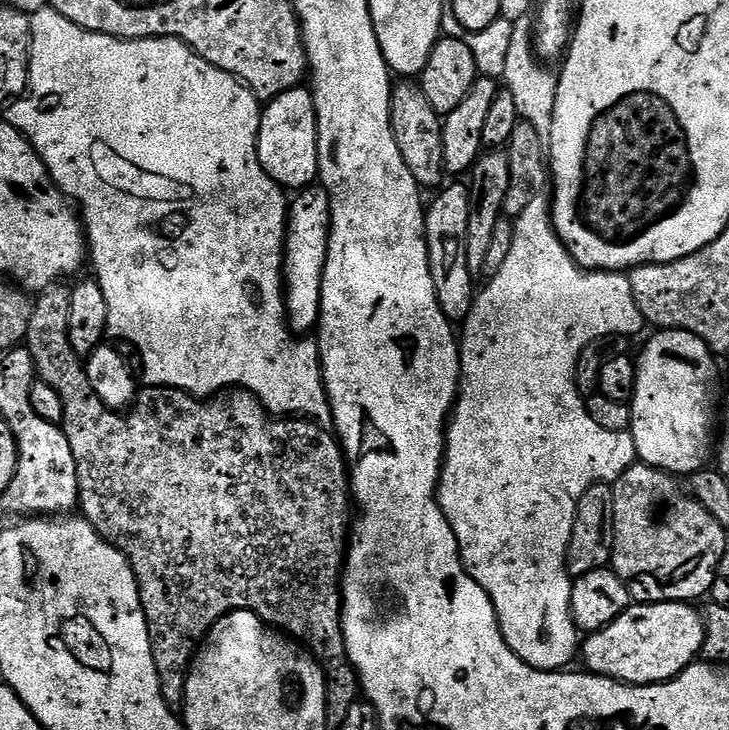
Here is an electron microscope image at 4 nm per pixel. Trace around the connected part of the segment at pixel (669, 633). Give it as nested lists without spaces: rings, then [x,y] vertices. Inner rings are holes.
[[[662,602],[661,604],[629,603],[628,609],[614,622],[602,630],[591,633],[582,644],[583,667],[595,676],[605,676],[618,680],[622,684],[660,684],[663,680],[672,680],[682,670],[686,670],[701,655],[704,647],[704,618],[695,612],[688,602]]]

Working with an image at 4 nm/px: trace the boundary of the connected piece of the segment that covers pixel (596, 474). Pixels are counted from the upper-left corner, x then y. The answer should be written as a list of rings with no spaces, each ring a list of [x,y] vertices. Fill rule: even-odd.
[[[541,194],[534,198],[534,202],[530,202],[530,206],[526,206],[526,210],[522,210],[520,216],[515,217],[514,220],[514,242],[510,246],[510,255],[506,258],[506,262],[502,262],[502,270],[491,273],[488,285],[484,289],[475,293],[472,309],[465,320],[462,321],[462,328],[464,328],[464,336],[459,337],[458,343],[460,346],[460,390],[456,397],[456,403],[452,410],[452,415],[448,421],[446,429],[446,443],[444,445],[444,470],[440,474],[440,487],[438,489],[438,499],[440,501],[440,508],[444,511],[445,518],[450,522],[450,526],[454,530],[454,534],[460,543],[460,557],[464,563],[466,571],[474,578],[474,582],[478,582],[478,586],[482,586],[482,590],[486,590],[486,594],[492,600],[492,605],[496,611],[496,617],[500,623],[502,630],[502,638],[506,642],[506,646],[510,646],[510,650],[514,650],[514,654],[518,654],[518,658],[522,658],[522,662],[526,662],[532,668],[537,668],[543,672],[554,672],[557,670],[564,670],[569,667],[568,664],[572,659],[577,659],[578,656],[578,640],[576,644],[576,636],[578,637],[578,629],[576,623],[572,621],[572,607],[570,606],[570,594],[572,593],[573,577],[568,575],[568,543],[572,537],[572,527],[574,526],[574,518],[578,510],[578,502],[582,498],[582,494],[586,494],[586,490],[590,490],[593,486],[603,485],[605,482],[615,482],[623,472],[625,472],[631,464],[637,463],[638,457],[636,454],[636,447],[634,446],[634,438],[631,431],[628,430],[613,430],[610,428],[603,428],[598,426],[598,422],[594,422],[594,418],[590,418],[588,413],[588,405],[585,397],[582,395],[579,388],[576,387],[576,363],[582,354],[582,350],[588,344],[593,344],[595,340],[604,340],[608,336],[632,336],[635,332],[640,332],[646,328],[646,321],[644,315],[640,313],[640,303],[636,301],[634,290],[632,289],[632,281],[624,272],[598,272],[595,270],[585,270],[577,264],[576,259],[568,252],[568,245],[560,239],[556,228],[552,224],[552,201],[547,195]]]

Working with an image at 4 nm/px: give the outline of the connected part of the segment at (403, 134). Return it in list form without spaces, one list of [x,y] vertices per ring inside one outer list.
[[[401,79],[393,87],[392,129],[398,142],[398,150],[402,150],[402,158],[406,166],[410,166],[410,174],[414,174],[417,184],[424,190],[439,189],[446,180],[442,116],[434,110],[434,106],[430,106],[426,90],[422,90],[422,86],[415,79]]]

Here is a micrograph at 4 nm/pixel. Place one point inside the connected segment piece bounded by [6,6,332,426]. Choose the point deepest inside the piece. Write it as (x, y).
(157, 149)

